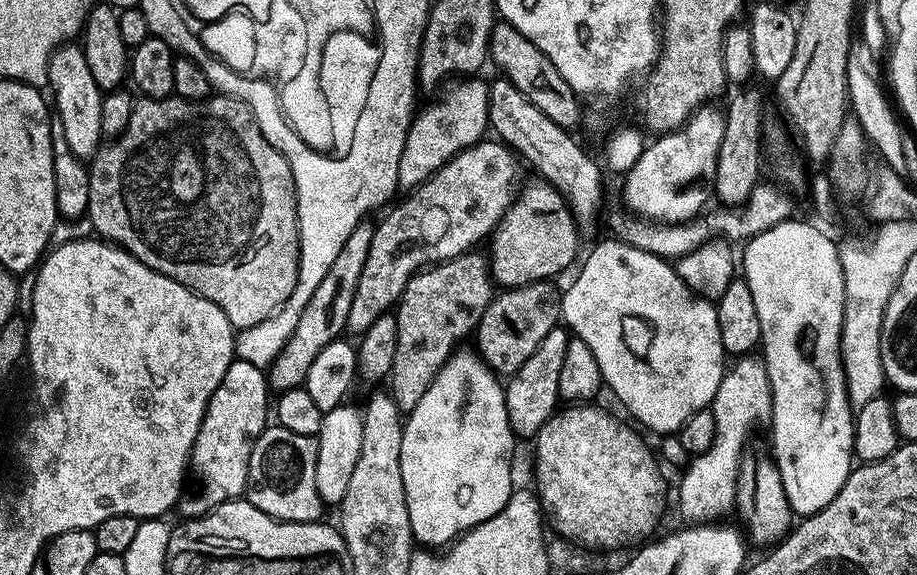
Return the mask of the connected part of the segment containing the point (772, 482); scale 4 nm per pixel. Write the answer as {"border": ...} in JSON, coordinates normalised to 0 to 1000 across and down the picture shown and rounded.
{"border":[[[816,783],[807,795],[807,816],[803,826],[800,890],[802,896],[807,896],[806,910],[819,944],[821,939],[824,946],[845,948],[854,939],[860,920],[865,917],[865,887],[859,878],[857,852],[853,845],[853,831],[846,816],[846,803],[836,784]]]}

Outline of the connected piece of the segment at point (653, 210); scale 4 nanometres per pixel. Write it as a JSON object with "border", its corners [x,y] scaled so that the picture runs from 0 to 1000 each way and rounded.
{"border":[[[769,184],[759,190],[759,195],[750,207],[749,216],[737,224],[736,230],[726,230],[714,238],[715,245],[708,249],[691,282],[691,289],[679,308],[680,313],[680,355],[679,360],[691,376],[699,376],[702,383],[719,386],[722,390],[744,390],[747,383],[758,383],[764,374],[768,355],[768,334],[758,327],[767,313],[775,315],[781,303],[783,289],[783,257],[787,254],[787,233],[790,231],[790,198],[781,184]]]}

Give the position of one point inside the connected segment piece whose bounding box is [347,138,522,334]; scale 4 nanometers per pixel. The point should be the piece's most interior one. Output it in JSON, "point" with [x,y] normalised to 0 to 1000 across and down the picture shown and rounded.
{"point":[507,346]}

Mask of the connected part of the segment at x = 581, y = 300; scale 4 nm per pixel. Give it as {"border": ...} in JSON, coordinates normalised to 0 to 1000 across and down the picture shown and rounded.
{"border":[[[662,414],[663,417],[659,417],[655,424],[650,424],[646,431],[646,440],[642,442],[641,447],[638,443],[636,447],[635,457],[631,461],[632,475],[628,480],[628,489],[625,490],[624,496],[621,497],[619,503],[614,503],[613,520],[611,523],[611,546],[614,557],[614,562],[618,565],[622,572],[623,583],[627,586],[629,591],[634,591],[635,595],[639,595],[639,602],[643,602],[643,616],[648,616],[648,630],[652,630],[652,643],[654,645],[654,659],[661,670],[661,675],[664,675],[665,680],[668,682],[670,687],[673,689],[674,694],[680,701],[680,710],[686,717],[687,722],[690,723],[688,729],[692,732],[695,739],[703,737],[704,743],[708,744],[711,751],[720,751],[719,755],[737,755],[740,753],[742,744],[752,729],[757,720],[761,720],[761,713],[766,713],[767,710],[773,708],[776,701],[776,694],[779,692],[779,685],[783,685],[783,671],[787,664],[787,657],[790,656],[792,645],[792,631],[790,633],[790,626],[792,628],[792,614],[790,603],[787,602],[787,581],[783,574],[783,546],[781,544],[780,527],[775,522],[770,522],[766,515],[760,515],[755,503],[748,497],[748,490],[744,490],[744,483],[740,477],[738,477],[736,464],[730,454],[725,452],[723,445],[714,445],[713,442],[709,442],[704,435],[696,435],[691,428],[687,428],[683,421],[678,421],[677,417],[673,417],[671,414]]]}

